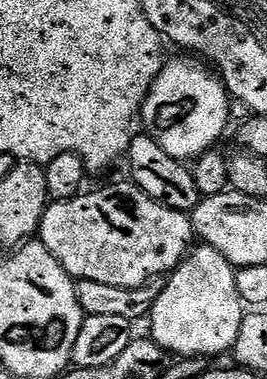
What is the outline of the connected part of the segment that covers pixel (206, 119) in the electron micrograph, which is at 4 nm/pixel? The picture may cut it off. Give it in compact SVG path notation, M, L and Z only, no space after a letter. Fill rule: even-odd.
M186 55L178 56L182 57L176 58L175 61L167 60L163 64L160 75L146 95L140 121L141 124L142 121L146 124L145 132L154 137L156 143L160 143L164 151L168 151L168 155L186 163L189 162L189 157L197 159L218 145L217 141L221 139L226 124L231 124L232 121L232 98L226 92L221 76L211 72L201 60L191 59Z

